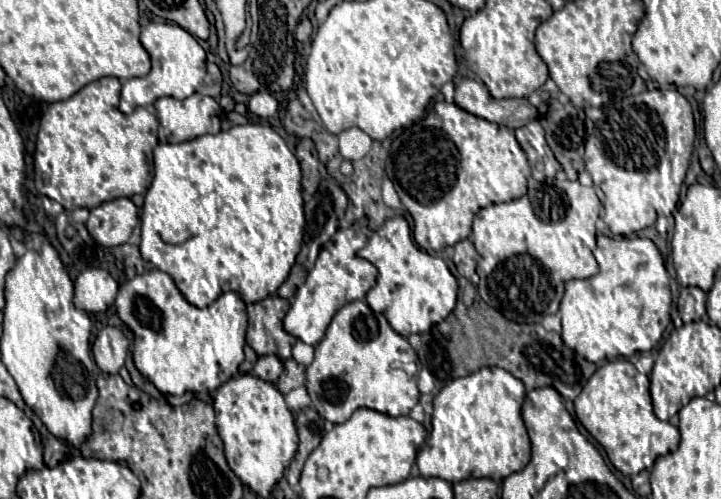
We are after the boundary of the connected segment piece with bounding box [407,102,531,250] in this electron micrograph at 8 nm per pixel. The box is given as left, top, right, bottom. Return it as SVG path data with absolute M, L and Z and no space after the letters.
M435 102L431 112L423 118L423 126L439 126L439 130L447 134L447 142L459 150L459 170L455 170L455 182L447 182L447 190L443 190L431 206L423 206L423 202L411 202L411 206L407 206L407 212L413 218L415 242L421 248L429 244L433 250L443 250L445 246L453 246L471 234L471 222L481 208L521 198L527 192L531 168L509 128L473 116L457 104Z

